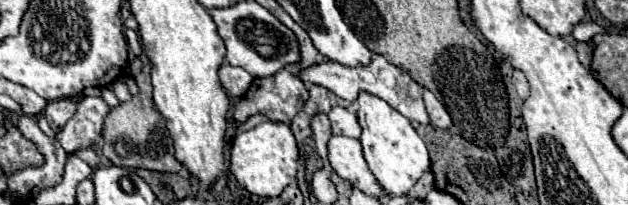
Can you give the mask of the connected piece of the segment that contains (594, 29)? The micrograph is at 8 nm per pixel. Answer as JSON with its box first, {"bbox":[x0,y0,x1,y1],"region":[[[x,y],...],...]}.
{"bbox":[572,22,606,42],"region":[[[580,22],[574,30],[572,30],[572,36],[574,40],[580,40],[580,42],[590,42],[592,36],[600,34],[600,32],[606,32],[602,26],[594,24],[594,22]]]}

